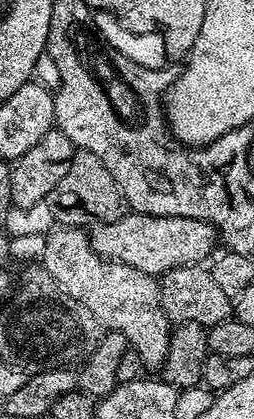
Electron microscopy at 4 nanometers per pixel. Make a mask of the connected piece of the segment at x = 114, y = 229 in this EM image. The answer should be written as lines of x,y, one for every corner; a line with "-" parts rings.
126,213
115,221
97,225
97,228
91,231
91,242
95,254
112,259
115,263
126,263
148,275
160,277
176,267
204,264
204,259
208,260
214,254
213,246
218,246
219,232
206,220
192,219
189,216

